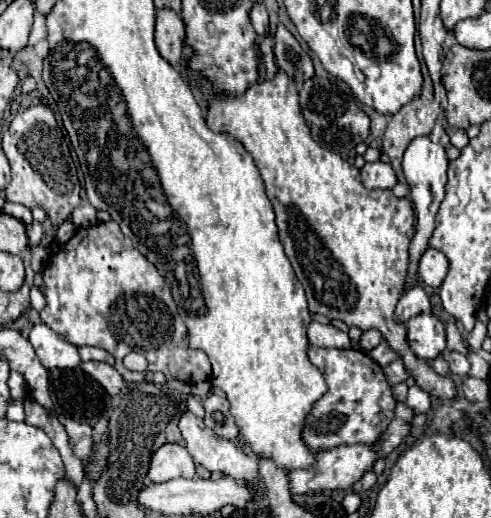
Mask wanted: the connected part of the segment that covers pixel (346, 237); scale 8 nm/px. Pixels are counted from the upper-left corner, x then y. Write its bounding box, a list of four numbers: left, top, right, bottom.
[206,70,458,400]

